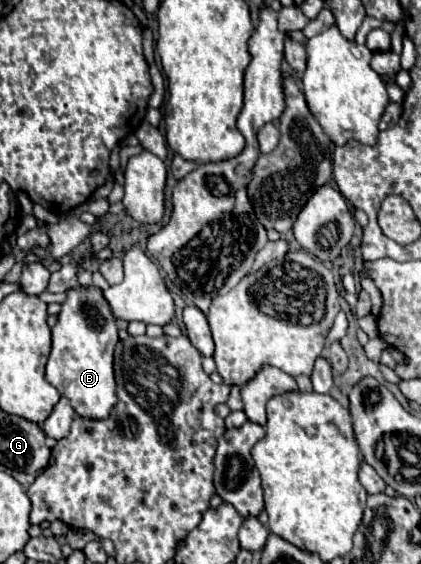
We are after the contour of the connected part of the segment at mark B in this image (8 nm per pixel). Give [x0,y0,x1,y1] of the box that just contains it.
[46,287,118,419]

